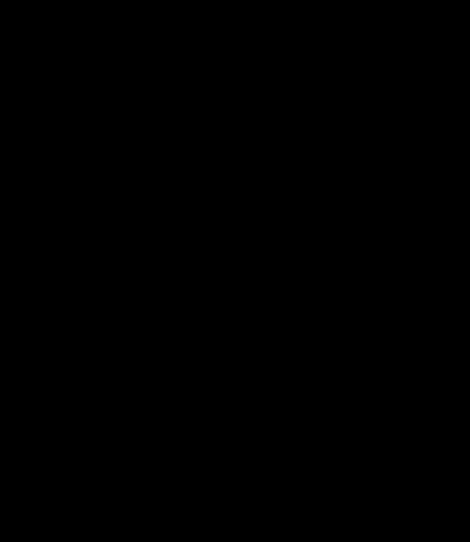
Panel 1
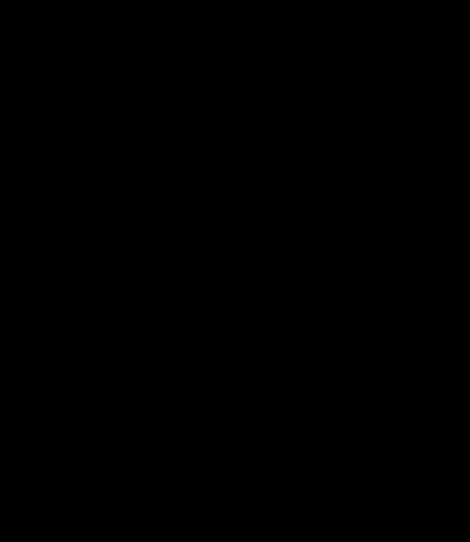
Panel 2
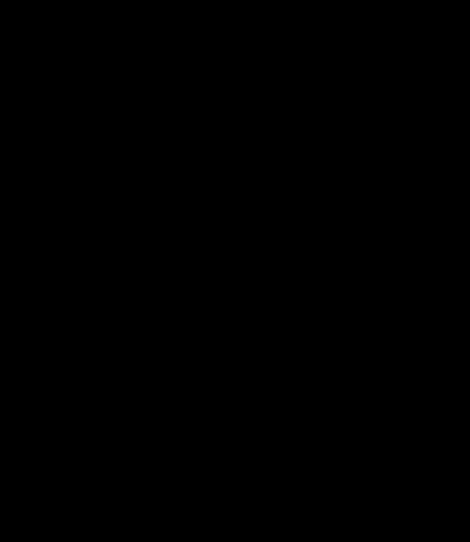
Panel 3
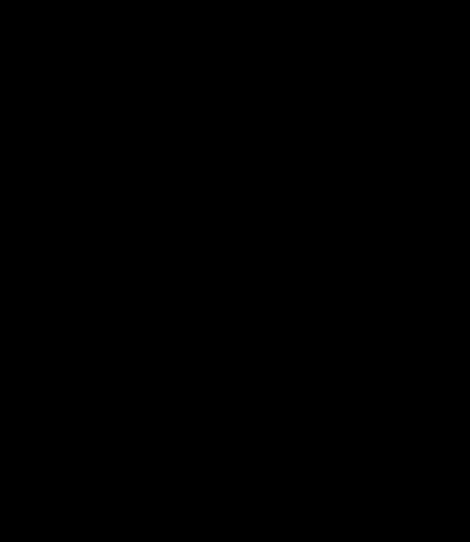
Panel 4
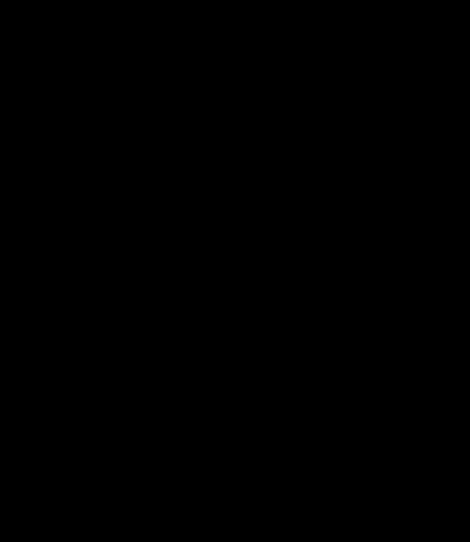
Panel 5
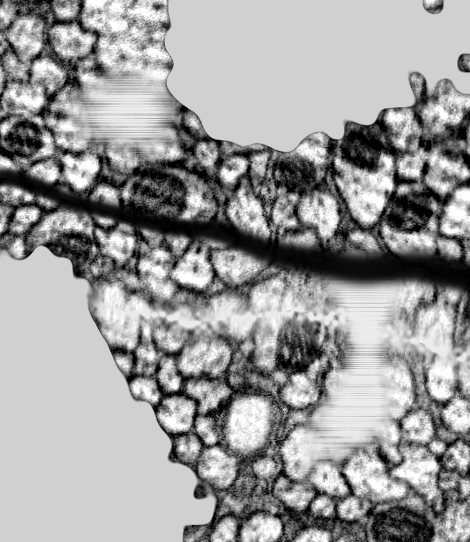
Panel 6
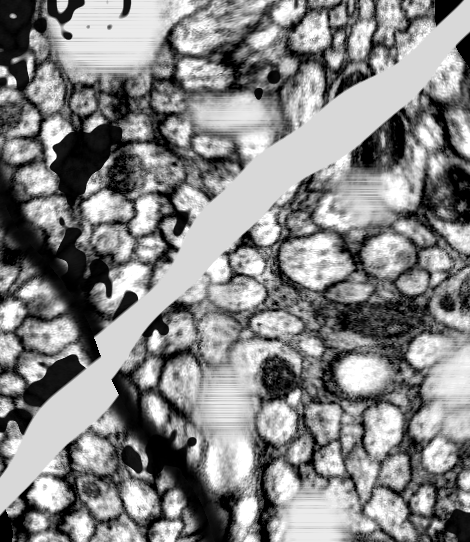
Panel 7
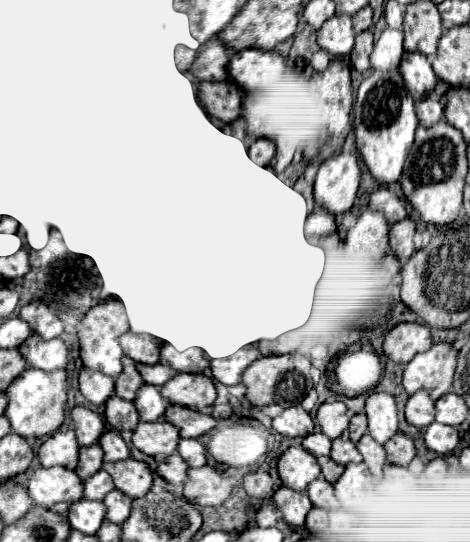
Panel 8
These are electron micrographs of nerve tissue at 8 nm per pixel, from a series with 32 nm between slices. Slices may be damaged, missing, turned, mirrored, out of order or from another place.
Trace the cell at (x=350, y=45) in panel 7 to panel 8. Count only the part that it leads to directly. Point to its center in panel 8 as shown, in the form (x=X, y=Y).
(x=388, y=52)

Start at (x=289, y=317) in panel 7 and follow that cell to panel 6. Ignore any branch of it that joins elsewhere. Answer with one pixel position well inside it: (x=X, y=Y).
(x=263, y=297)

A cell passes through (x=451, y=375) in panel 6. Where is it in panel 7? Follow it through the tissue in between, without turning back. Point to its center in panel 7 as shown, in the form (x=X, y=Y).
(x=425, y=425)

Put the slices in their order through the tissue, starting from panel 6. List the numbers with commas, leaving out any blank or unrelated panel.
6, 8, 7

